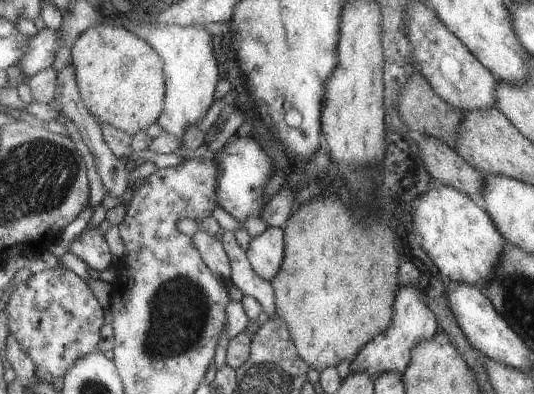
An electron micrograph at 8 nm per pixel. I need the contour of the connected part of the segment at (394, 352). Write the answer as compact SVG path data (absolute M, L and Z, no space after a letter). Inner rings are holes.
M405 285L399 291L399 299L395 303L395 313L391 325L387 330L382 331L376 338L373 338L359 353L352 359L350 372L369 372L377 378L388 371L403 372L410 366L414 347L423 340L430 340L438 333L437 317L435 313L425 305L421 299L421 293L413 285Z

